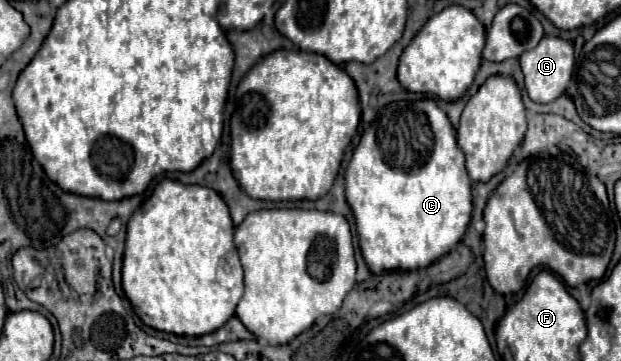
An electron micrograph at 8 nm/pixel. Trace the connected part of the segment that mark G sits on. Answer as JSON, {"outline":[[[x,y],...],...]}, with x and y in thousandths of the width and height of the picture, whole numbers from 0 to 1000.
{"outline":[[[878,100],[858,139],[839,150],[839,194],[845,211],[845,244],[849,260],[858,283],[887,283],[900,271],[923,205],[923,177],[926,177],[926,144],[923,144],[923,116],[907,111],[907,105],[887,105]]]}

